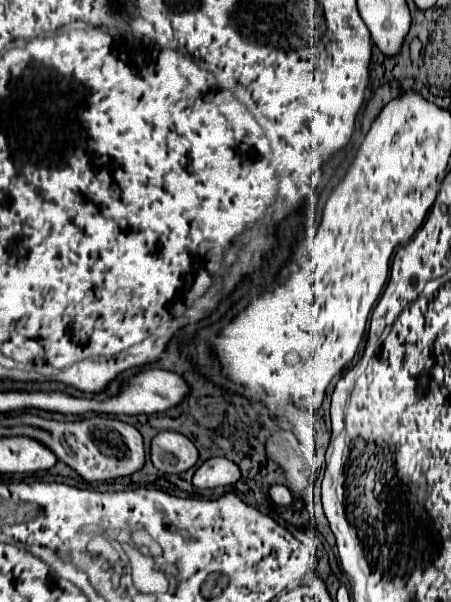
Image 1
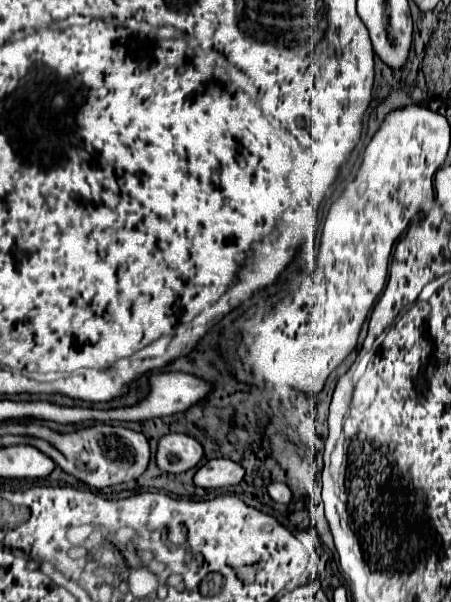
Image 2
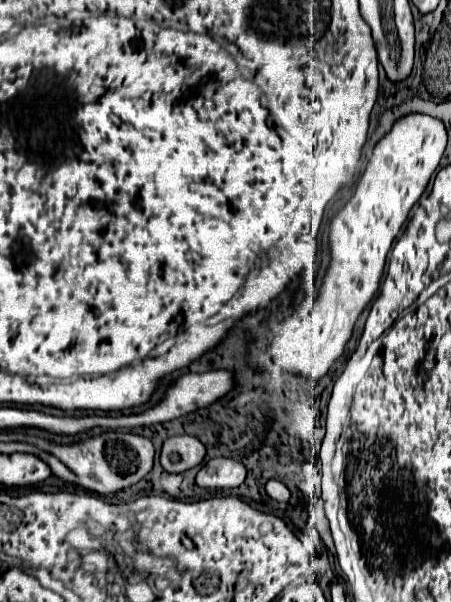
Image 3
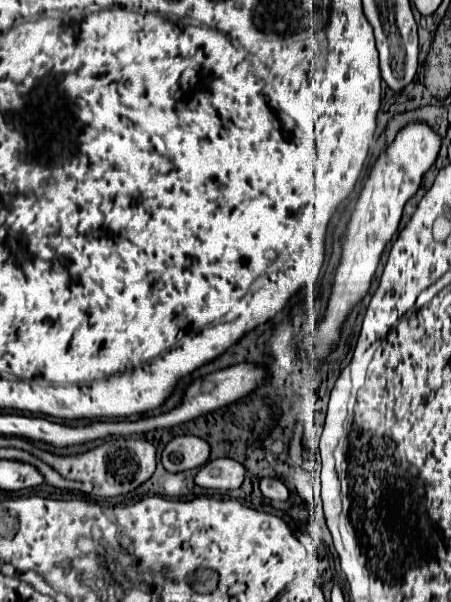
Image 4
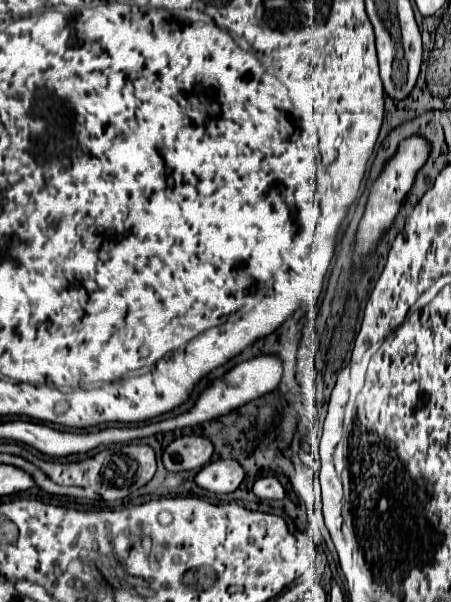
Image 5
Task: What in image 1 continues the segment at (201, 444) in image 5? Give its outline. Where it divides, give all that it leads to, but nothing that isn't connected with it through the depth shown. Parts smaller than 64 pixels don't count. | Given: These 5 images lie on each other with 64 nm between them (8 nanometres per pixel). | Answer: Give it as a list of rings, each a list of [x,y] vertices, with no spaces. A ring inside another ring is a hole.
[[[160,432],[152,440],[152,464],[164,474],[180,474],[198,462],[198,448],[194,442],[178,432]]]

